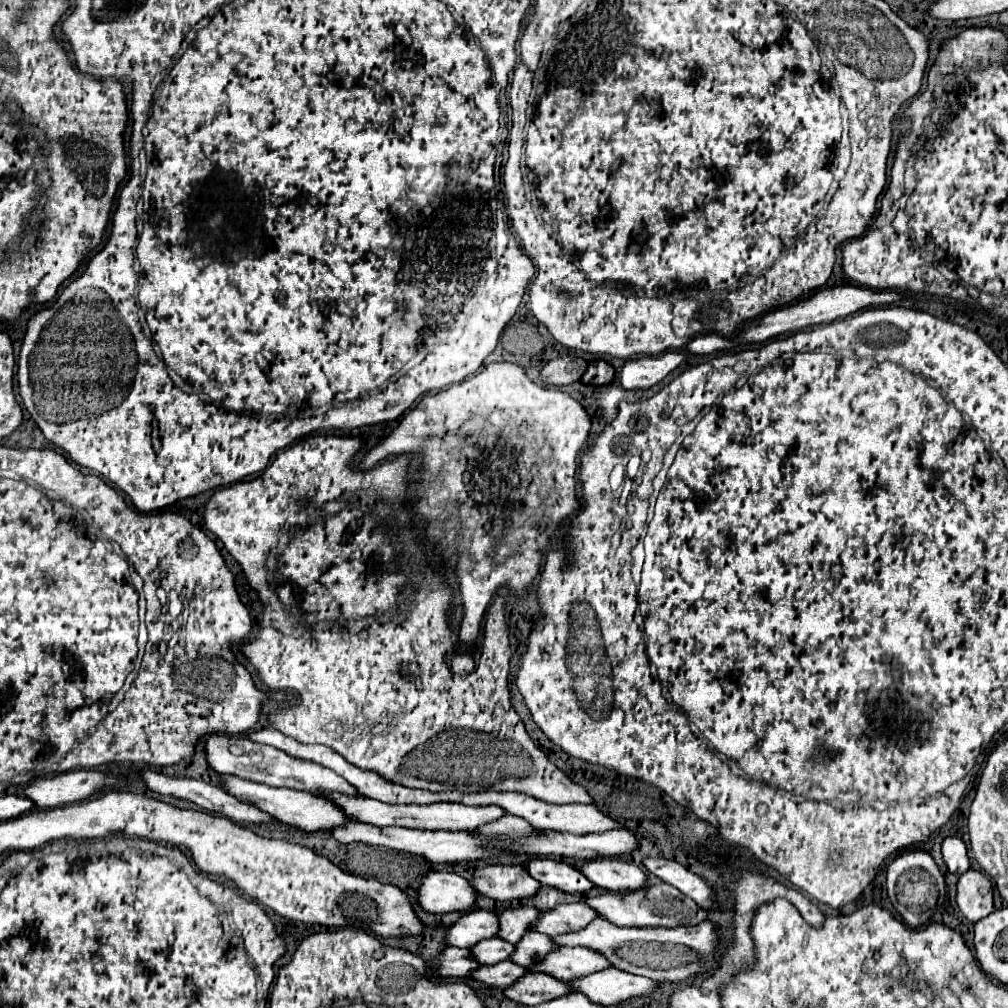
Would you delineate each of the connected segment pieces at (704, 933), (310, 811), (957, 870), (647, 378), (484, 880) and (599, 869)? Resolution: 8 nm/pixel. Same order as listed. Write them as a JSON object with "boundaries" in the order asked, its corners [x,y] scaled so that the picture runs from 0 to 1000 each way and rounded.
{"boundaries":[[[[589,911],[581,921],[573,923],[573,925],[565,925],[565,927],[558,927],[558,929],[548,929],[550,938],[581,938],[583,942],[589,942],[593,946],[597,946],[603,954],[607,954],[607,960],[613,960],[617,964],[625,964],[631,968],[641,968],[645,972],[663,972],[663,974],[679,974],[685,972],[692,966],[698,966],[700,962],[708,962],[710,958],[710,944],[708,944],[708,937],[712,935],[712,925],[710,919],[702,913],[698,913],[696,917],[688,917],[688,919],[673,919],[673,921],[617,921],[617,919],[609,919],[605,915],[599,915],[597,911]]],[[[224,768],[216,770],[216,774],[218,774],[218,782],[226,784],[226,788],[230,788],[232,792],[238,792],[240,796],[248,796],[250,800],[256,800],[256,804],[268,808],[276,815],[304,823],[304,825],[325,823],[325,821],[339,819],[341,815],[345,815],[345,812],[339,808],[339,804],[335,804],[333,798],[325,796],[323,792],[313,792],[308,786],[296,786],[296,784],[288,784],[288,782],[272,782],[272,780],[264,780],[264,778],[248,776],[242,772],[224,770]]],[[[940,829],[935,835],[935,849],[937,855],[940,859],[940,863],[944,867],[956,867],[962,861],[962,851],[960,851],[960,843],[954,831],[950,829]]],[[[659,349],[653,353],[633,353],[627,357],[621,357],[617,363],[613,377],[619,387],[633,387],[633,385],[645,385],[659,377],[671,363],[675,363],[683,355],[683,349]]],[[[486,857],[470,863],[466,879],[468,877],[474,887],[494,895],[524,891],[536,883],[536,877],[518,859],[500,857]]],[[[591,851],[585,855],[579,855],[573,861],[589,879],[607,883],[607,885],[623,885],[633,883],[639,879],[639,865],[623,857],[615,851]]]]}

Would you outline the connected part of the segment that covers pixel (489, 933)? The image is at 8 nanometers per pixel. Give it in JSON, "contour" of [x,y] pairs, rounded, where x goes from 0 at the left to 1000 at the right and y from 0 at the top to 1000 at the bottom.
{"contour":[[[466,903],[454,911],[446,921],[442,921],[442,938],[466,940],[476,933],[488,931],[494,925],[494,911],[484,903]]]}

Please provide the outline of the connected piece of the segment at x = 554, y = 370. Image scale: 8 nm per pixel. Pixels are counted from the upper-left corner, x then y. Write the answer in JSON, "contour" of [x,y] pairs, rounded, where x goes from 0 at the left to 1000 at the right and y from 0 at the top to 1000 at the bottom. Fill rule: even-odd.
{"contour":[[[563,351],[542,359],[536,365],[536,375],[540,381],[546,381],[546,383],[562,383],[575,377],[577,369],[581,369],[581,363],[583,361],[579,355]]]}

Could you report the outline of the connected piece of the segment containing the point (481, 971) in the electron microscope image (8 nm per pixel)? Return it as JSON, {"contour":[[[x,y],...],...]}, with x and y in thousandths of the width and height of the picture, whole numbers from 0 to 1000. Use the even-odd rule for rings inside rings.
{"contour":[[[506,952],[502,954],[494,954],[488,958],[474,958],[474,962],[470,962],[470,966],[464,966],[464,970],[470,970],[474,974],[480,974],[484,978],[494,978],[494,980],[504,980],[506,976],[510,976],[518,966],[522,966],[522,962]]]}

